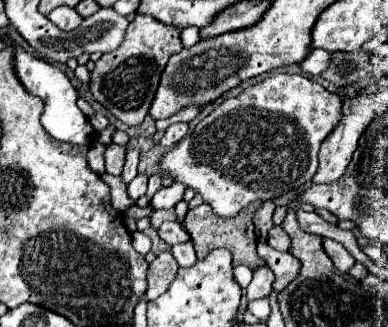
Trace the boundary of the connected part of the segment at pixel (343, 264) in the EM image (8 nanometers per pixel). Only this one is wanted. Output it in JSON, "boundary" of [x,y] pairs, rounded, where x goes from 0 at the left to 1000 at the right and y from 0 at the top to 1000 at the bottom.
{"boundary":[[[832,725],[832,761],[848,780],[848,792],[858,798],[858,810],[879,829],[894,835],[894,823],[905,823],[905,810],[915,810],[915,792],[884,761],[884,749],[874,749],[869,737],[853,737],[843,725]]]}

